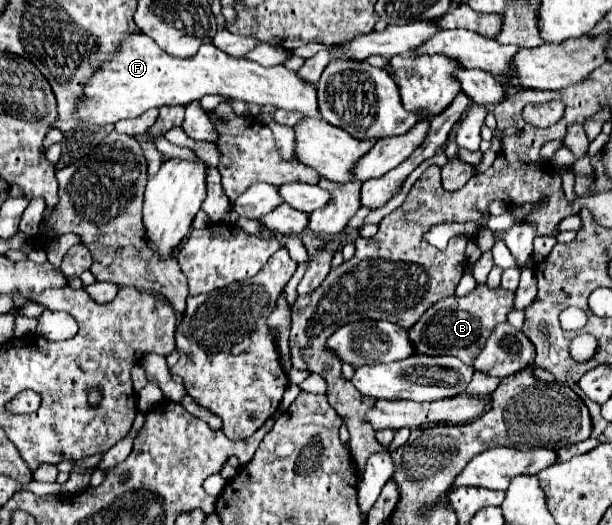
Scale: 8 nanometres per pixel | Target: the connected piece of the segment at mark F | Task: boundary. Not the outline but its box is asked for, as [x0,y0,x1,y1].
[73,33,319,125]

